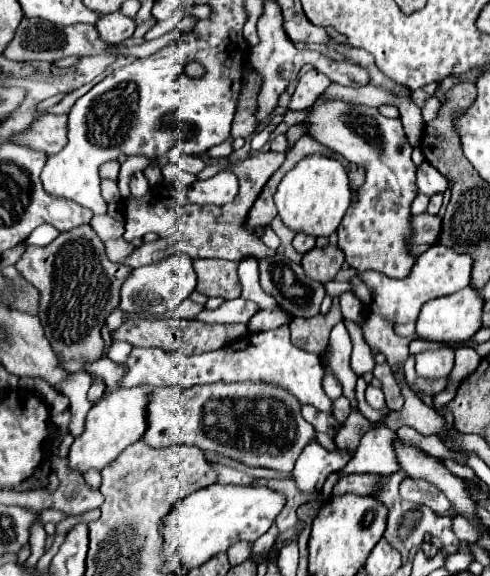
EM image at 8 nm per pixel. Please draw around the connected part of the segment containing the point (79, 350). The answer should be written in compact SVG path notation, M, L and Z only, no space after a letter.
M79 225L61 233L45 247L29 245L17 261L17 269L41 291L39 319L45 325L49 343L61 355L65 369L85 371L87 363L101 359L101 327L105 325L109 313L119 305L119 289L131 267L111 263L105 243L93 227Z

